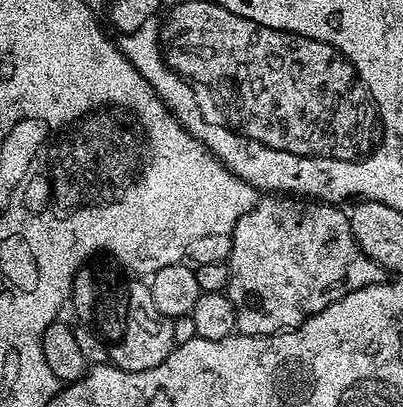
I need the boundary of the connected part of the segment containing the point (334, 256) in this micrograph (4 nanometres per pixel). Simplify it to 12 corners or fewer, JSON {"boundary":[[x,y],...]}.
{"boundary":[[266,195],[224,292],[243,337],[300,327],[384,270],[347,210]]}

